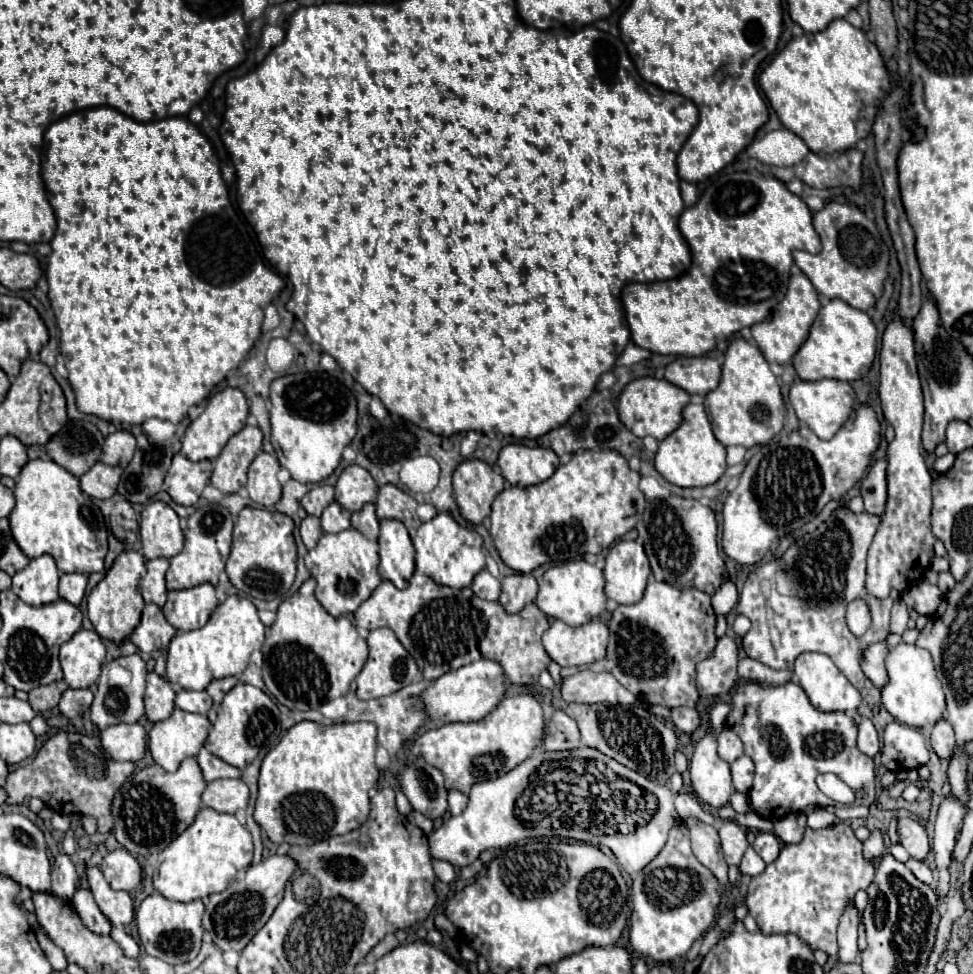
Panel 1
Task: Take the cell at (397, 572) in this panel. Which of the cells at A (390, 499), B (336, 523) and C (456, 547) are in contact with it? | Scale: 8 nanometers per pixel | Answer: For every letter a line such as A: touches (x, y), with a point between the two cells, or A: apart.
A: touches (395, 519)
B: apart
C: touches (414, 554)

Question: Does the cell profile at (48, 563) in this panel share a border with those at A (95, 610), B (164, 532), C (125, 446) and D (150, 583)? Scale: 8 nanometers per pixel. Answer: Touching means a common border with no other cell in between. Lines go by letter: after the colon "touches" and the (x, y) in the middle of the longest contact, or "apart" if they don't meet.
A: apart
B: apart
C: apart
D: apart

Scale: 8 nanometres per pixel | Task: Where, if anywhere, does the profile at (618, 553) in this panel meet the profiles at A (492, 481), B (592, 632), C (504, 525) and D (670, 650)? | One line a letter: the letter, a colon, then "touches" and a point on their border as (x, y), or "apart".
A: apart
B: apart
C: touches (615, 542)
D: touches (641, 597)

